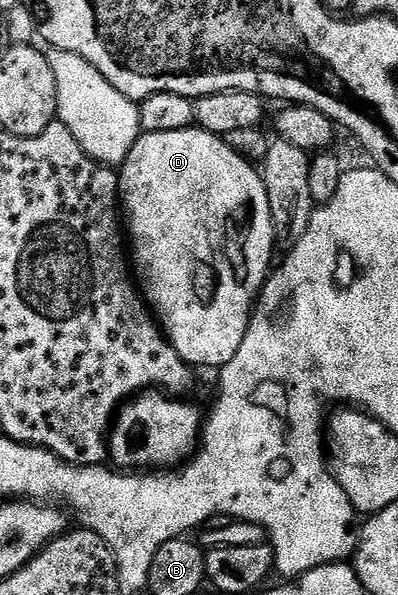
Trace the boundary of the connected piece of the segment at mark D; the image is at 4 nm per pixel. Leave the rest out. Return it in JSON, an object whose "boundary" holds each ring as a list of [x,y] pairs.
{"boundary":[[[188,128],[177,132],[140,133],[139,139],[133,144],[129,156],[123,161],[119,174],[119,189],[121,191],[121,206],[125,211],[125,226],[131,229],[129,246],[135,249],[133,254],[133,274],[141,287],[142,297],[153,311],[166,339],[172,348],[183,357],[184,362],[192,368],[198,366],[216,366],[222,368],[237,356],[237,348],[241,348],[241,340],[245,340],[247,326],[251,322],[253,307],[263,289],[263,283],[269,277],[271,253],[277,250],[273,220],[269,212],[269,196],[265,192],[263,175],[255,170],[230,146],[226,137],[211,134],[208,130]]]}

